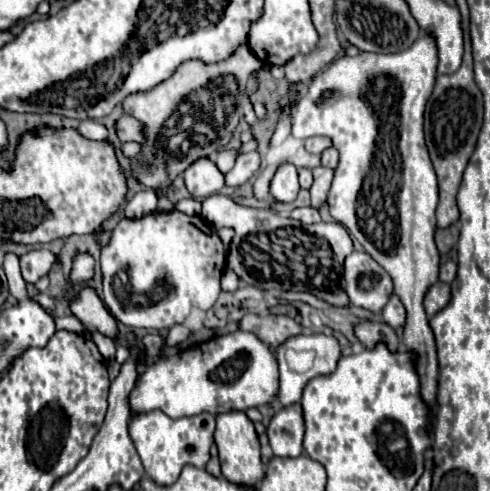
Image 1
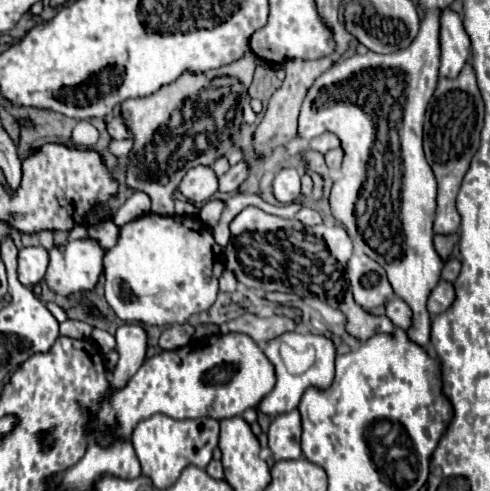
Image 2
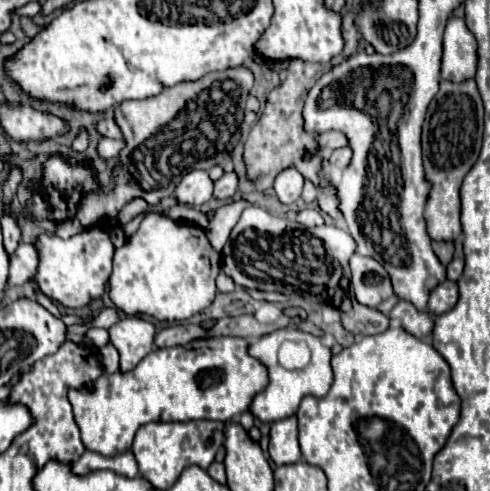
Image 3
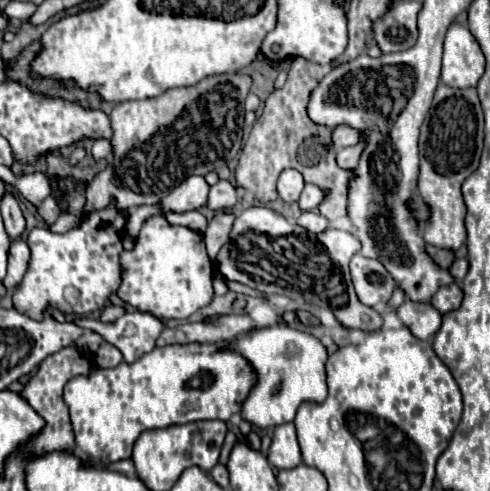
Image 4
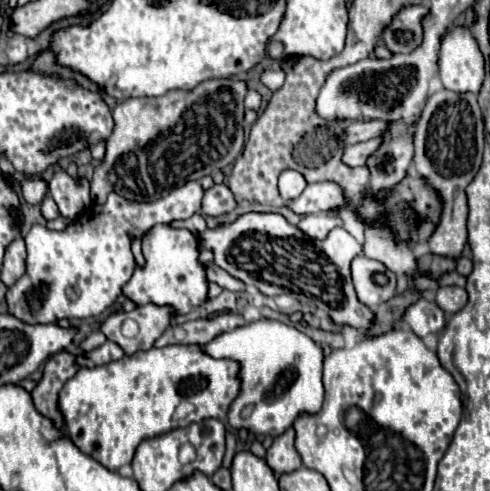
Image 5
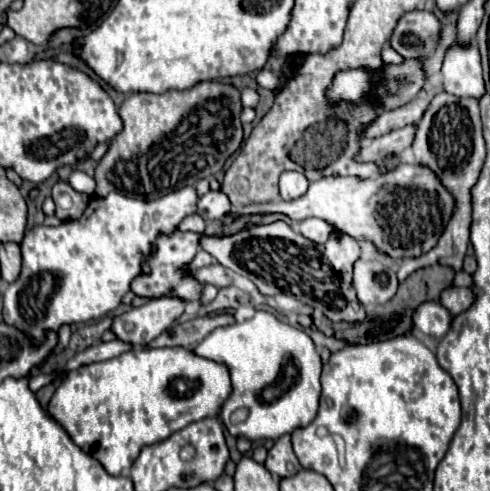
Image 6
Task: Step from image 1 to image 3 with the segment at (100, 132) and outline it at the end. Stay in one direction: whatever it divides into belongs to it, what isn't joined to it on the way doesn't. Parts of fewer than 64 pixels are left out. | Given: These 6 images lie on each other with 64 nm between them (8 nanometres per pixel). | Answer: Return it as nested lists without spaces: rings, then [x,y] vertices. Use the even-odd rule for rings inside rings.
[[[80,128],[78,134],[76,134],[76,138],[74,138],[74,142],[72,142],[72,148],[76,152],[84,152],[88,148],[88,144],[90,144],[90,134],[88,134],[86,128]]]

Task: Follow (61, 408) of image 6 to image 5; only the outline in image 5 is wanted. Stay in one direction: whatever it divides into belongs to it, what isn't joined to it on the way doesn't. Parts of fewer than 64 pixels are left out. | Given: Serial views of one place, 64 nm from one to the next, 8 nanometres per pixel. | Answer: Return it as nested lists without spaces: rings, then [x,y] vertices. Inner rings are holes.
[[[164,346],[152,348],[148,352],[138,352],[134,356],[124,356],[122,360],[98,366],[80,368],[74,378],[70,378],[60,392],[60,410],[64,412],[66,428],[70,440],[88,456],[104,464],[108,470],[118,470],[132,462],[136,446],[144,438],[152,438],[174,428],[184,428],[192,422],[206,418],[224,420],[228,416],[230,404],[240,394],[240,364],[236,360],[216,360],[204,352],[202,346]],[[190,404],[190,412],[176,418],[176,410]]]

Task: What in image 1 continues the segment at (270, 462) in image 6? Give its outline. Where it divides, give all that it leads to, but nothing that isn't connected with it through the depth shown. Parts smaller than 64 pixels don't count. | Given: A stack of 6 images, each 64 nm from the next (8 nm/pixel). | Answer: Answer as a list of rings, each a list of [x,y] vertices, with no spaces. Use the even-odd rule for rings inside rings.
[[[300,404],[280,408],[268,426],[274,456],[300,456],[304,452],[304,414]]]

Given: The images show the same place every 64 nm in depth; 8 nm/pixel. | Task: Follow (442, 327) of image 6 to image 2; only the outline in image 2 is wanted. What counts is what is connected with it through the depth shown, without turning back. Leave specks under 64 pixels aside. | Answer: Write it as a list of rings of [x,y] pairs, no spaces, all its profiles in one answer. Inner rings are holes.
[[[398,296],[392,298],[388,304],[386,304],[386,316],[392,320],[394,326],[402,328],[402,330],[408,330],[410,328],[410,322],[412,322],[412,310],[408,308],[408,304],[404,300],[400,300]]]

